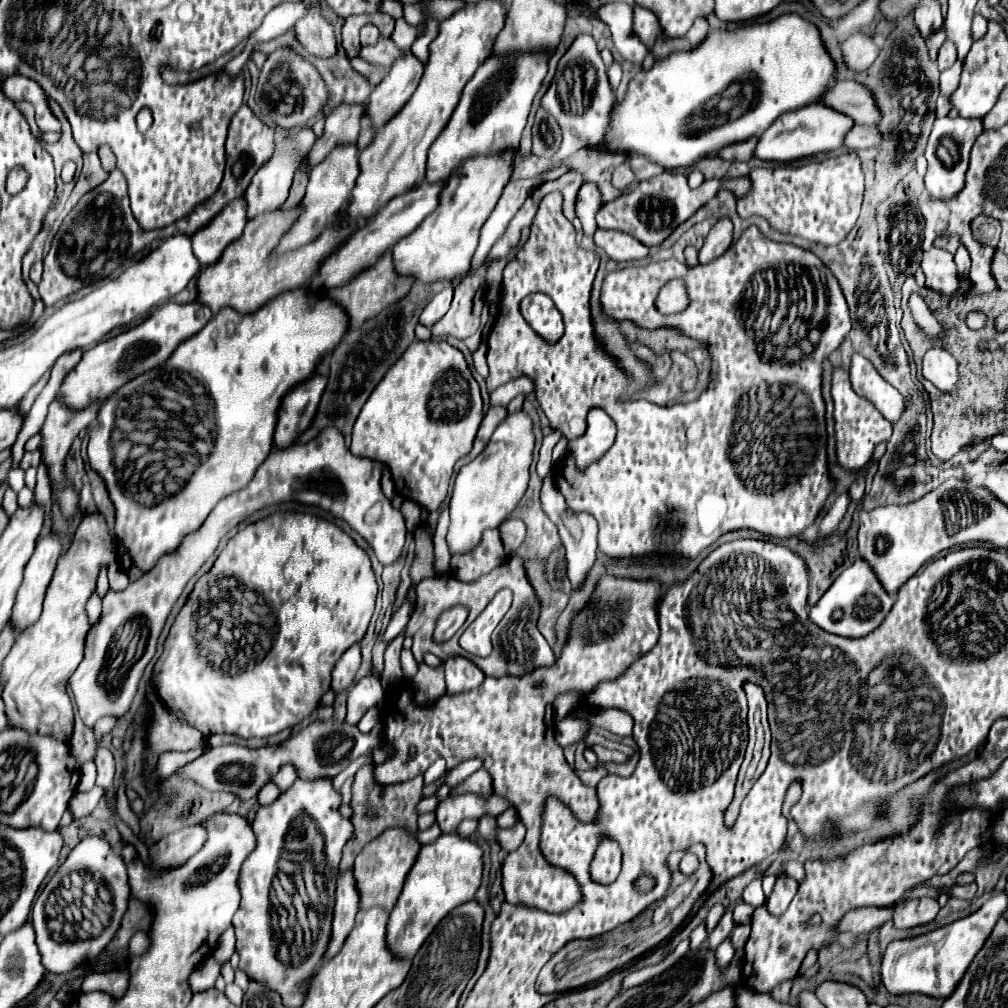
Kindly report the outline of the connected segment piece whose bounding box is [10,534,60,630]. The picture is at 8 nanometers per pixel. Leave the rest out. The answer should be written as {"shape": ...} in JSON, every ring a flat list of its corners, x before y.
{"shape":[[56,534,46,536,36,544,34,554,24,568,24,580,18,588,10,616,10,624,16,630,24,630,40,618,42,600,56,570,58,556,60,556,60,540]]}

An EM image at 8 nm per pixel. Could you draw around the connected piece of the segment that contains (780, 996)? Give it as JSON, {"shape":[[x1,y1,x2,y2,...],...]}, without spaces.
{"shape":[[795,977,788,982,784,982,776,986,776,988,774,988,774,990,771,992,772,996,774,996,774,998,780,1002,788,1002,794,979]]}

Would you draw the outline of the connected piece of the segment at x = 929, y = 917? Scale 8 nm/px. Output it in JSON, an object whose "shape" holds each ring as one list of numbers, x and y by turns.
{"shape":[[922,898,922,900,904,900,894,908,894,928,908,930,926,922,932,922,938,914,940,906,934,898]]}

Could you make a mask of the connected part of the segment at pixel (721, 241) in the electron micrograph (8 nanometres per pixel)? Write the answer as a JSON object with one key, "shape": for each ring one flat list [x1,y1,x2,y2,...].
{"shape":[[722,216,712,226,712,230,708,232,708,236,704,240,704,246,700,248,700,256,698,256,700,264,708,264,726,252,726,248,732,242,732,230,734,230,734,224,728,216]]}

